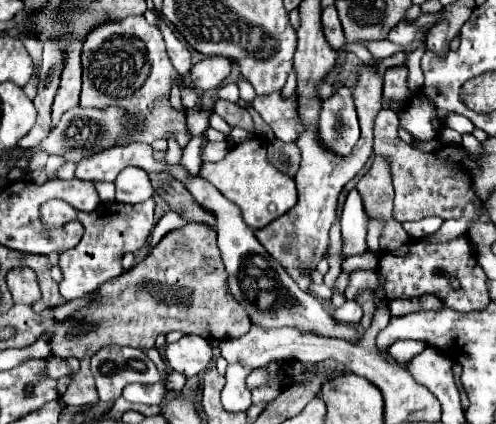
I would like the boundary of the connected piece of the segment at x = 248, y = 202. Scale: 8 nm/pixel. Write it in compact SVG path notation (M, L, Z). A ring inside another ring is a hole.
M252 138L244 144L234 146L220 162L202 164L200 176L212 182L236 206L240 206L244 222L254 230L264 228L278 216L286 214L298 200L294 178L282 174L266 160L266 142L260 138Z

